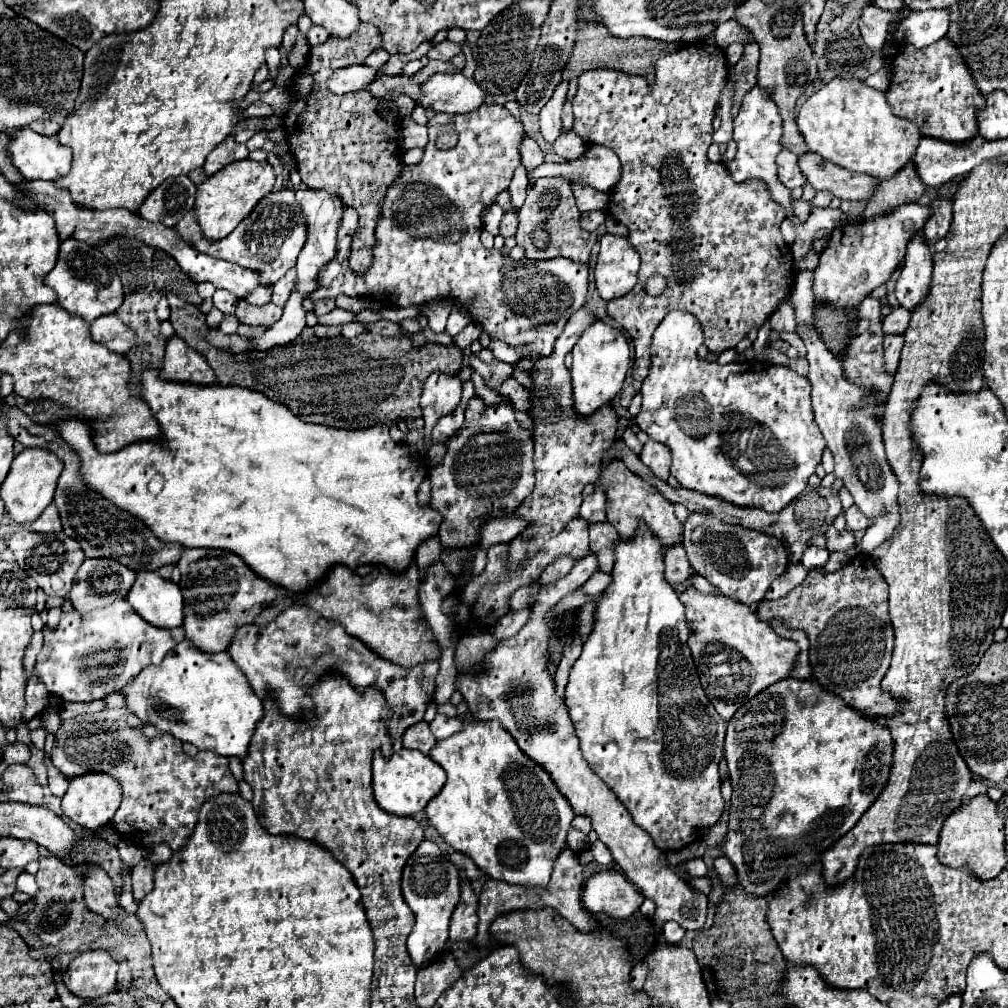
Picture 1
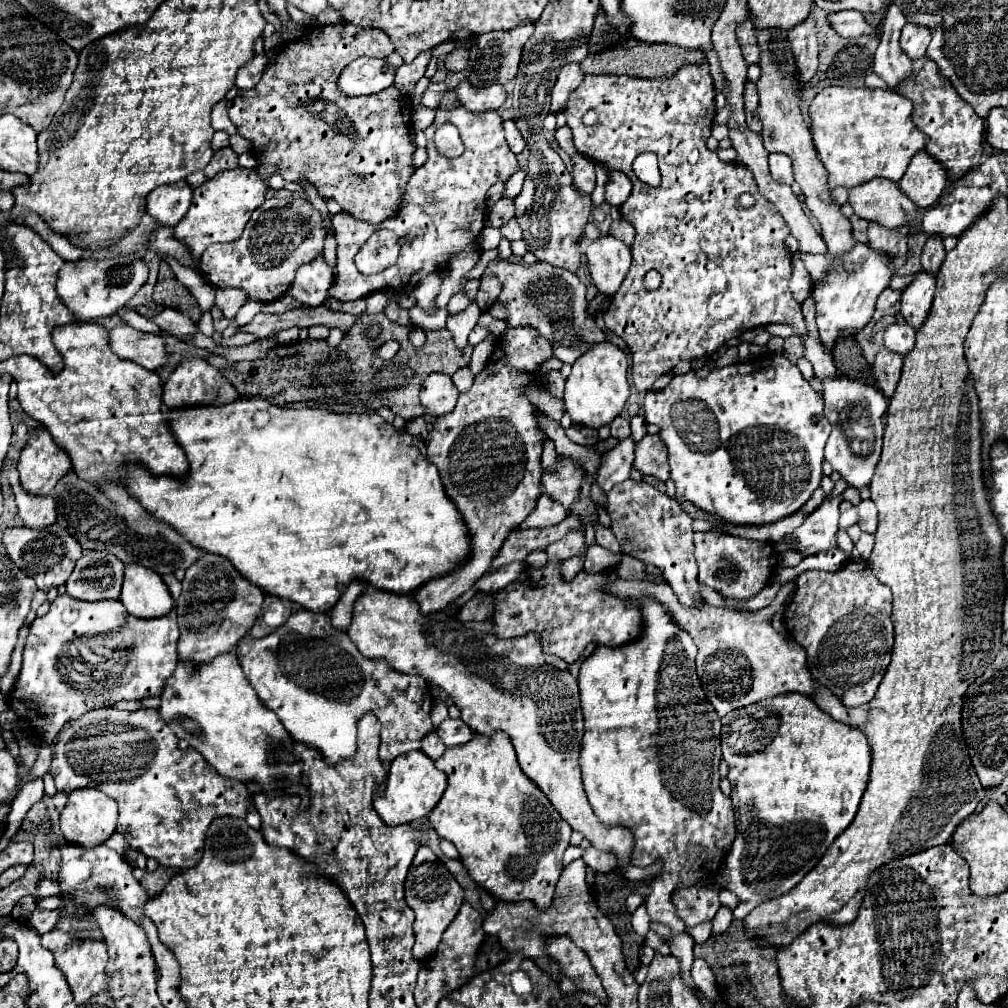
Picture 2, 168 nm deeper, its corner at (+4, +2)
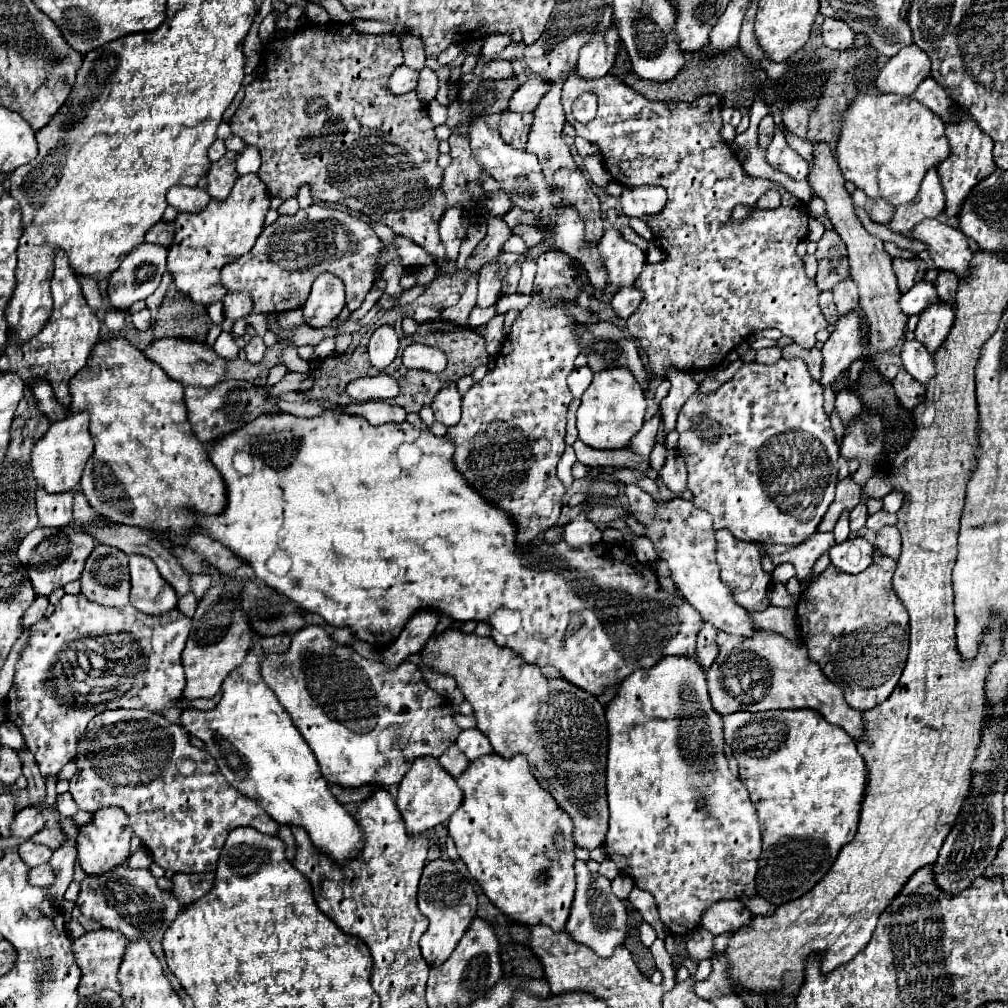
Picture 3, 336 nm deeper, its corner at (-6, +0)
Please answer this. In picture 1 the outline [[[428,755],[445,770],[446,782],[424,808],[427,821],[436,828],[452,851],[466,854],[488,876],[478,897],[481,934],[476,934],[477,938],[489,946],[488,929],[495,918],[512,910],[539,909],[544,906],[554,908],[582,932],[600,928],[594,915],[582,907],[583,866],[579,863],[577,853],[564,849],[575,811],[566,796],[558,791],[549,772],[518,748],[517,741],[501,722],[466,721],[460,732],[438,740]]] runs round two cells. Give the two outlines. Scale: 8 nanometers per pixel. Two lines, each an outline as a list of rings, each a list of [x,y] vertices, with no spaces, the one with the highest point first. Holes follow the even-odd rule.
[[[498,720],[466,721],[463,723],[460,732],[453,734],[453,736],[448,736],[444,740],[438,740],[428,755],[445,770],[446,782],[438,794],[432,800],[429,800],[424,811],[427,815],[428,823],[436,828],[436,832],[439,832],[444,842],[452,848],[452,851],[466,854],[481,871],[483,870],[488,877],[494,880],[525,886],[546,887],[546,885],[549,885],[553,865],[557,855],[560,855],[560,852],[564,849],[566,835],[575,816],[575,811],[573,807],[570,807],[569,800],[566,800],[566,796],[558,791],[557,784],[554,783],[549,772],[545,771],[545,768],[537,764],[535,760],[529,759],[529,756],[526,756],[525,752],[518,748],[517,741],[513,736],[510,736],[509,732],[503,728]]]
[[[562,849],[560,855],[557,855],[549,885],[546,885],[546,887],[508,884],[508,882],[497,881],[488,877],[478,897],[477,910],[479,910],[479,918],[481,918],[481,934],[476,934],[477,938],[481,938],[481,942],[485,946],[489,946],[488,929],[495,918],[512,910],[539,909],[544,906],[554,908],[560,916],[566,918],[570,924],[573,924],[582,932],[600,928],[601,925],[594,915],[590,915],[589,911],[582,907],[583,866],[579,863],[577,857],[577,853],[571,851],[571,849]]]

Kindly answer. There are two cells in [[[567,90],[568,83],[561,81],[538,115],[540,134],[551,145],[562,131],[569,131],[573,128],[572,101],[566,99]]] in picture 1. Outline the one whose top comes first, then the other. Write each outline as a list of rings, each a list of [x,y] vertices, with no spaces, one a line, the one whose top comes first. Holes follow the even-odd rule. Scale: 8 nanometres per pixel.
[[[561,81],[538,115],[540,134],[551,145],[562,133],[562,107],[567,96],[567,90],[568,83]]]
[[[565,99],[562,107],[562,131],[569,131],[573,128],[574,117],[572,111],[572,101]]]

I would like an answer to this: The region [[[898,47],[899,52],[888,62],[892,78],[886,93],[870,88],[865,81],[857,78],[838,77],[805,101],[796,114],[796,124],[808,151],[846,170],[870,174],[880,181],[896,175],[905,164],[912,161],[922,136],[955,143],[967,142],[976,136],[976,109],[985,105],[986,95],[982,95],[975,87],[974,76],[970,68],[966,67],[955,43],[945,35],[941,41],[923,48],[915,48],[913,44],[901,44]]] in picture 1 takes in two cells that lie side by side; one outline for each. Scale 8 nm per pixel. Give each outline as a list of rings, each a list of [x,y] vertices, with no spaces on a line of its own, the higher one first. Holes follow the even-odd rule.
[[[945,35],[941,41],[934,42],[923,48],[915,48],[913,44],[901,44],[899,52],[889,60],[892,69],[890,88],[886,92],[889,107],[895,116],[915,122],[922,136],[941,139],[946,142],[967,142],[978,133],[976,109],[985,105],[986,95],[975,87],[974,76],[966,67],[961,51],[950,38]]]
[[[833,78],[821,90],[805,101],[796,114],[796,124],[808,151],[815,152],[822,159],[840,165],[846,170],[870,174],[878,181],[896,175],[905,164],[912,161],[919,140],[920,129],[913,121],[895,116],[886,99],[886,93],[870,88],[865,81],[857,78]]]

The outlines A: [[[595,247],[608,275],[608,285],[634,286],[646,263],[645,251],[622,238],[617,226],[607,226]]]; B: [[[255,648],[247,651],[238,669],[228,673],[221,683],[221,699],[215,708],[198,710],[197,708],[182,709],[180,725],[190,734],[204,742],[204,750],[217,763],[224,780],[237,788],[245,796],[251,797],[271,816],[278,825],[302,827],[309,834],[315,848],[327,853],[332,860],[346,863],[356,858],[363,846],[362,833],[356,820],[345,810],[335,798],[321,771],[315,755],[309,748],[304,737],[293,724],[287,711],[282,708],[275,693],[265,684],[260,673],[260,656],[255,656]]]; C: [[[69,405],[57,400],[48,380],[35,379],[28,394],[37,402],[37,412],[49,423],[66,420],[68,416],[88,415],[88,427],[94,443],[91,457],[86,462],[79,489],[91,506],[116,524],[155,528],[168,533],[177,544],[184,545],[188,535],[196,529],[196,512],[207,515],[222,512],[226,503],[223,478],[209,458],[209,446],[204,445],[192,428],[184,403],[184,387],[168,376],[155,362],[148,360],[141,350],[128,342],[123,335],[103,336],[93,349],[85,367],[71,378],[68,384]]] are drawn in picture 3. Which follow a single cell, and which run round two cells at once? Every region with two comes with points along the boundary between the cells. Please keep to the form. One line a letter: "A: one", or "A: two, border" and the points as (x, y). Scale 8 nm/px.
A: one
B: one
C: one

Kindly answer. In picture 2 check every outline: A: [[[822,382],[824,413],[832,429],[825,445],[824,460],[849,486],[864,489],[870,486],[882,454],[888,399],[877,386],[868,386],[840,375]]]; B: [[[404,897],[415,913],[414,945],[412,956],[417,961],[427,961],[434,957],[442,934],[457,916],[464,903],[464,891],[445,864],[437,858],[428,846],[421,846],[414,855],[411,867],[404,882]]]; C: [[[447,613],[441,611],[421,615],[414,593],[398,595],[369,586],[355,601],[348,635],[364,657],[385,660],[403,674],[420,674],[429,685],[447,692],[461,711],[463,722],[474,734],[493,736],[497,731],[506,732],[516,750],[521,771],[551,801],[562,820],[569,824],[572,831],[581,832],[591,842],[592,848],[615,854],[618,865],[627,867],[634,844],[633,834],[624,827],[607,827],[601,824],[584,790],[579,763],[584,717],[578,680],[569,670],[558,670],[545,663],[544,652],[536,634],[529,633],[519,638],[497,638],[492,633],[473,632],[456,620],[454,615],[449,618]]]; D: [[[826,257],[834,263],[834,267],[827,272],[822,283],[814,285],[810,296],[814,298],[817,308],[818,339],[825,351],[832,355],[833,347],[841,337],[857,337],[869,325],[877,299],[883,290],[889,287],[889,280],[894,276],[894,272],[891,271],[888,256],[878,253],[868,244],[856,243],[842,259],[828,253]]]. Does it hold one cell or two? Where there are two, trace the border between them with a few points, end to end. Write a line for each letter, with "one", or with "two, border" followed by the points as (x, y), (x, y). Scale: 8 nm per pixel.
A: one
B: one
C: one
D: one

